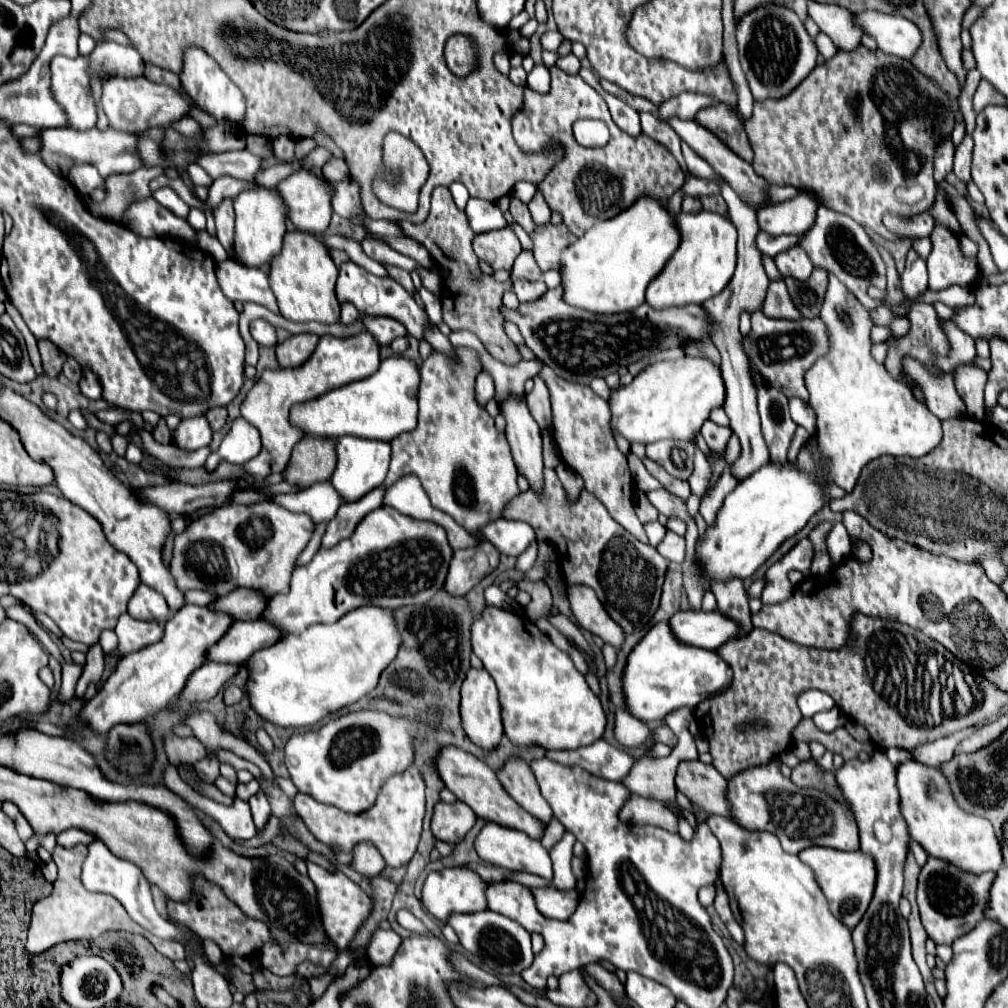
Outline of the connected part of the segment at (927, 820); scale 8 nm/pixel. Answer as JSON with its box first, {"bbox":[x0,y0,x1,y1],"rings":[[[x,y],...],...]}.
{"bbox":[897,760,1003,874],"rings":[[[909,760],[897,768],[897,786],[901,794],[901,812],[909,826],[911,838],[917,840],[929,856],[941,858],[973,874],[991,870],[997,872],[1003,866],[1001,846],[991,822],[987,822],[983,816],[973,816],[959,808],[947,778],[939,770]]]}

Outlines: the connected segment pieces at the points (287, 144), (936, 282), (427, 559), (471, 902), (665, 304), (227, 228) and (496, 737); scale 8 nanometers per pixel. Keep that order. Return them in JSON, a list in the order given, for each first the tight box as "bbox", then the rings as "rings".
[{"bbox":[272,136,295,161],"rings":[[[278,136],[272,140],[274,154],[285,161],[291,161],[295,155],[295,140],[287,136]]]},{"bbox":[927,224,981,290],"rings":[[[935,224],[929,236],[933,250],[927,258],[929,290],[943,290],[949,286],[975,288],[981,278],[981,270],[975,258],[963,256],[959,250],[959,236],[943,224]]]},{"bbox":[263,506,453,636],"rings":[[[381,506],[371,514],[367,514],[357,524],[351,538],[341,540],[333,548],[319,548],[319,552],[307,566],[297,568],[291,576],[289,590],[285,594],[275,594],[271,598],[263,618],[279,624],[285,636],[285,634],[297,634],[311,624],[337,622],[339,616],[359,606],[379,606],[385,610],[395,610],[399,606],[423,604],[429,598],[433,598],[435,592],[439,592],[441,586],[445,584],[451,556],[453,556],[453,550],[449,546],[447,532],[443,526],[427,520],[415,520],[389,506]]]},{"bbox":[421,868,487,924],"rings":[[[443,868],[427,876],[427,882],[423,884],[423,892],[421,892],[421,904],[433,918],[445,924],[451,914],[471,914],[485,910],[487,908],[485,888],[487,884],[467,868]]]},{"bbox":[647,210,737,308],"rings":[[[701,210],[697,214],[679,212],[681,244],[667,260],[661,274],[647,288],[647,304],[653,308],[671,308],[685,304],[701,304],[719,294],[733,278],[737,262],[737,230],[727,216]]]},{"bbox":[215,198,235,254],"rings":[[[227,198],[221,202],[221,206],[215,210],[215,224],[217,224],[217,240],[223,244],[227,254],[231,254],[231,242],[235,234],[235,222],[233,222],[233,200]]]},{"bbox":[461,668,503,750],"rings":[[[471,668],[467,672],[467,678],[461,686],[461,726],[467,734],[467,738],[477,744],[483,750],[495,750],[503,736],[503,724],[501,724],[501,706],[497,696],[497,686],[491,680],[487,670],[475,670]]]}]

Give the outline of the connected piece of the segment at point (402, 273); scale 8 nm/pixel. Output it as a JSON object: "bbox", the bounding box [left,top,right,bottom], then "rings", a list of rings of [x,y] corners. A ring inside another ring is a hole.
{"bbox":[383,264,415,292],"rings":[[[383,264],[383,266],[387,268],[389,276],[391,276],[395,282],[399,282],[401,286],[405,286],[409,292],[413,292],[413,290],[415,290],[415,286],[413,286],[413,282],[411,282],[411,274],[409,274],[407,270],[397,268],[397,266],[389,266],[389,264]]]}

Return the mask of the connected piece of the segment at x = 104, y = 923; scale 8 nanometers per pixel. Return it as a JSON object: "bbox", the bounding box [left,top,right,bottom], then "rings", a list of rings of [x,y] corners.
{"bbox":[27,844,185,960],"rings":[[[77,844],[73,850],[55,846],[53,850],[53,862],[59,866],[59,878],[53,882],[53,892],[39,900],[33,906],[33,916],[31,916],[31,926],[29,926],[29,940],[27,940],[27,952],[29,954],[39,954],[45,952],[47,948],[59,944],[59,942],[69,942],[69,940],[95,940],[107,930],[125,930],[125,932],[135,932],[145,936],[159,954],[171,958],[171,960],[185,960],[185,950],[181,944],[171,942],[171,940],[161,940],[155,938],[153,934],[147,934],[139,924],[135,924],[125,908],[107,894],[95,894],[85,890],[81,884],[81,866],[87,858],[87,846]]]}

